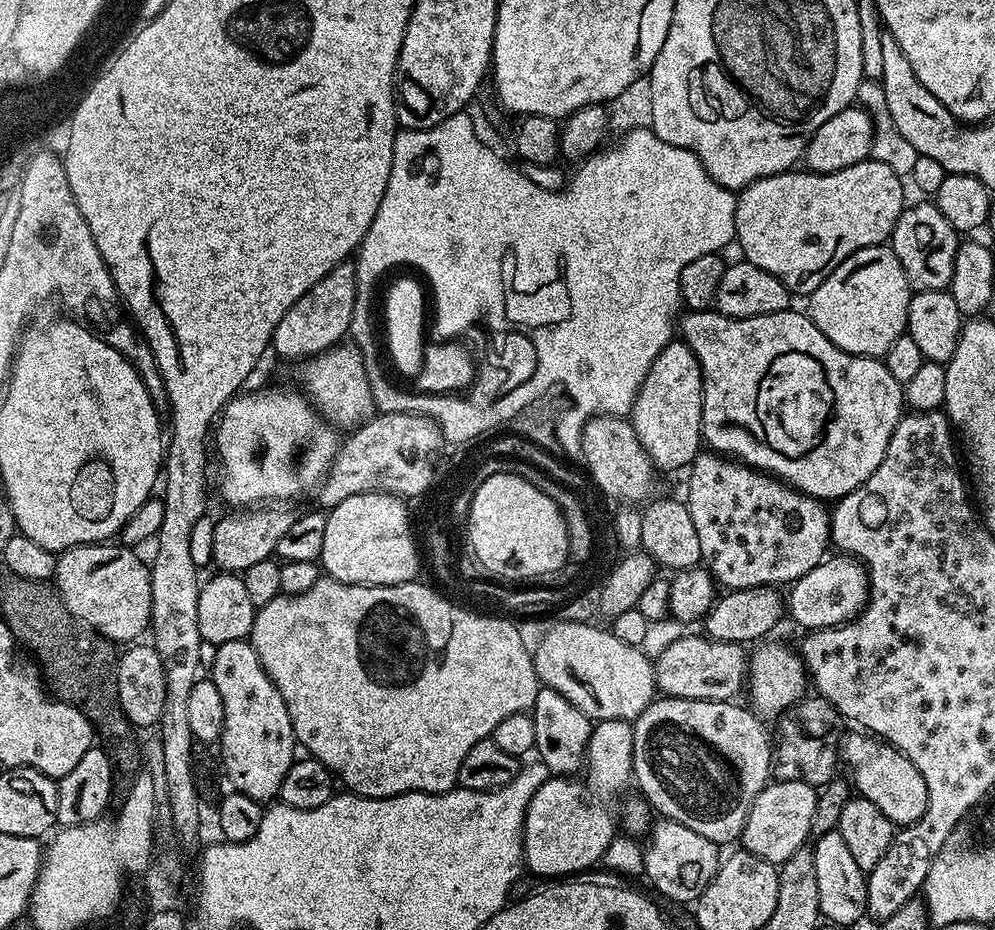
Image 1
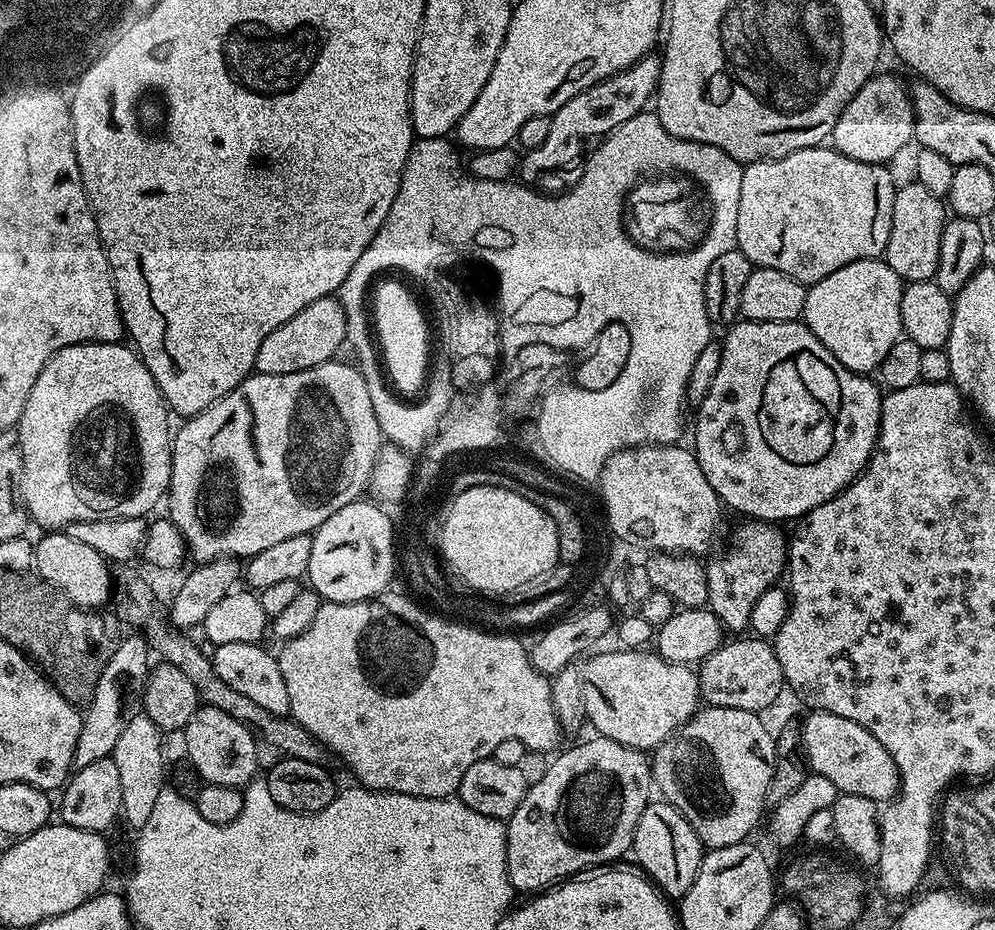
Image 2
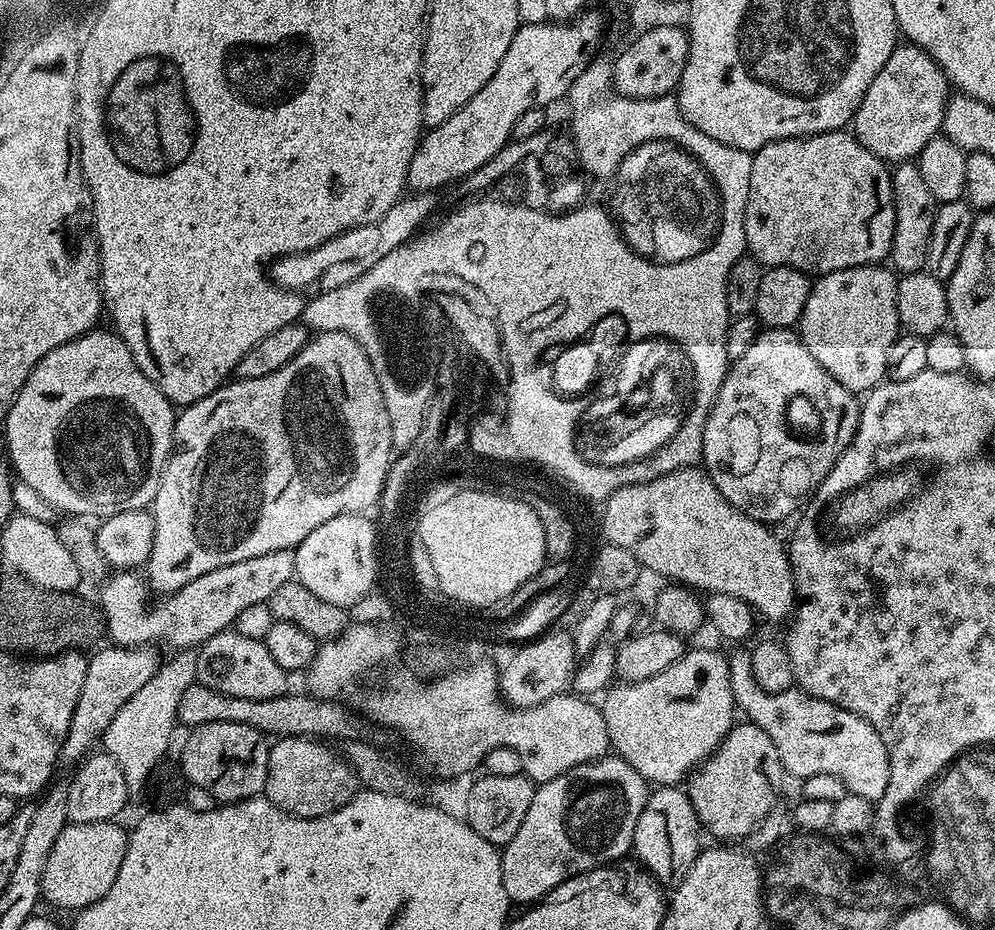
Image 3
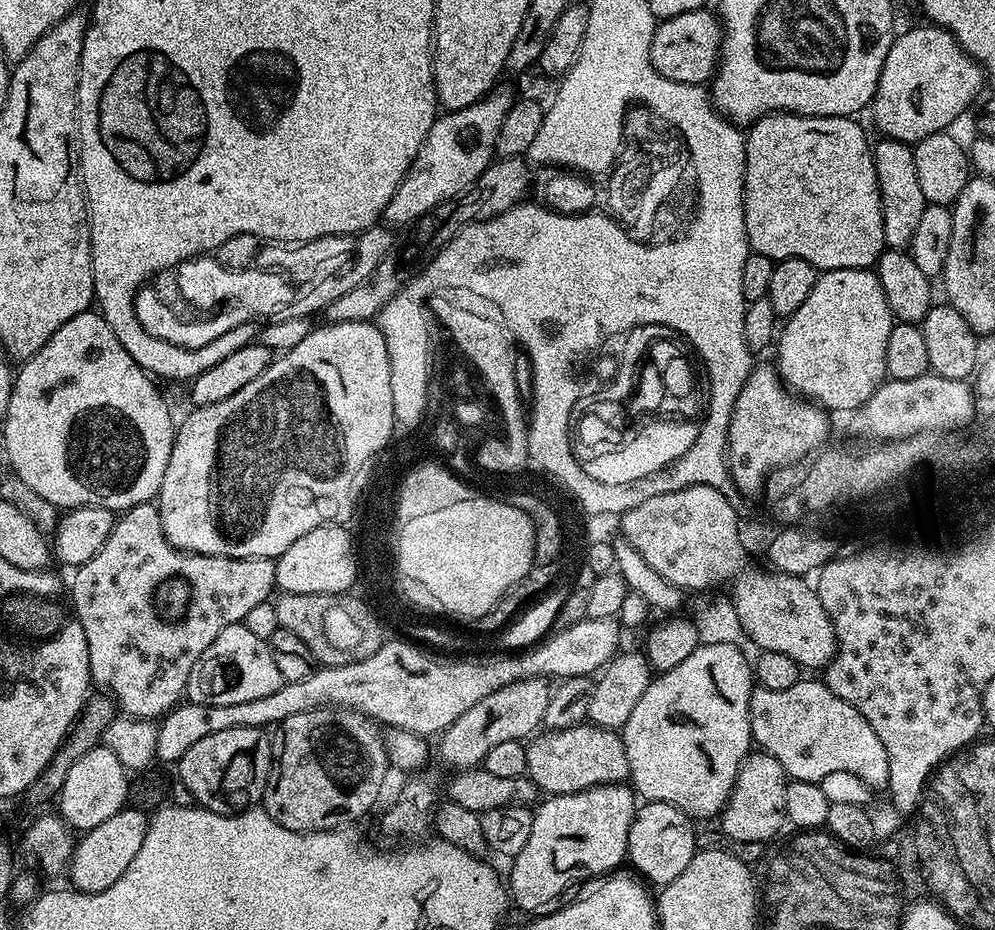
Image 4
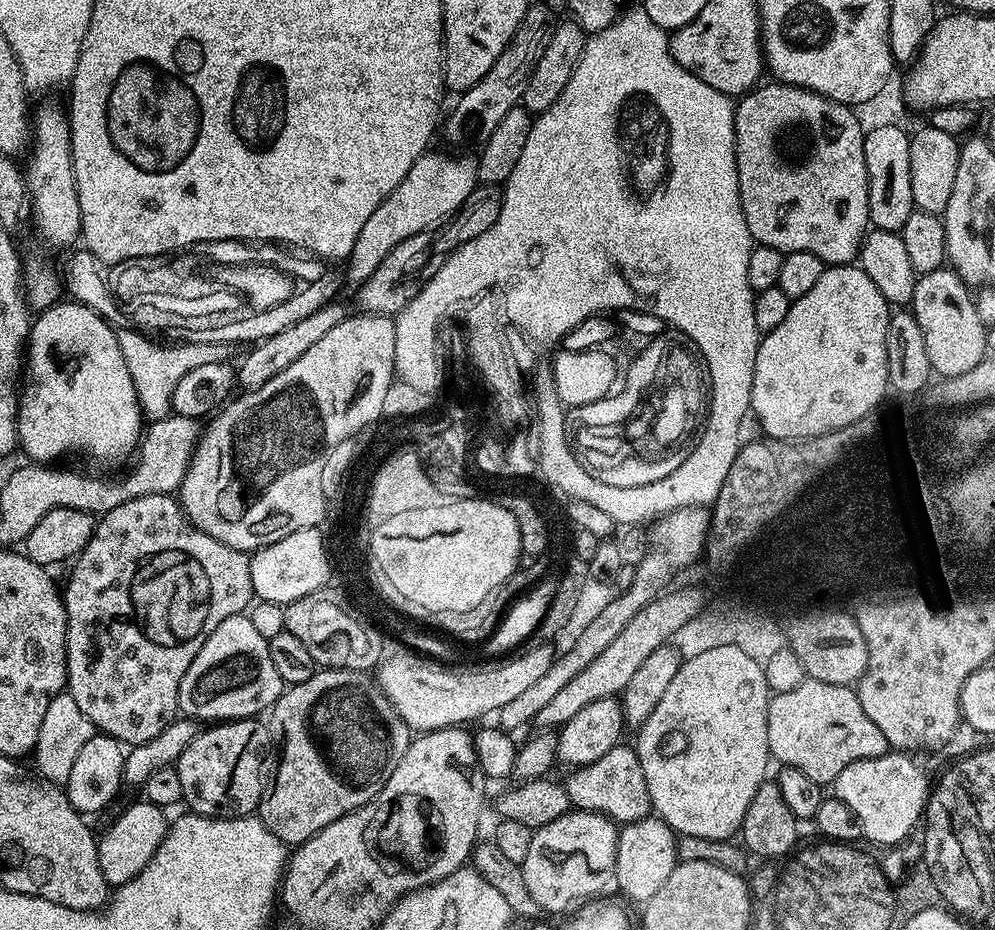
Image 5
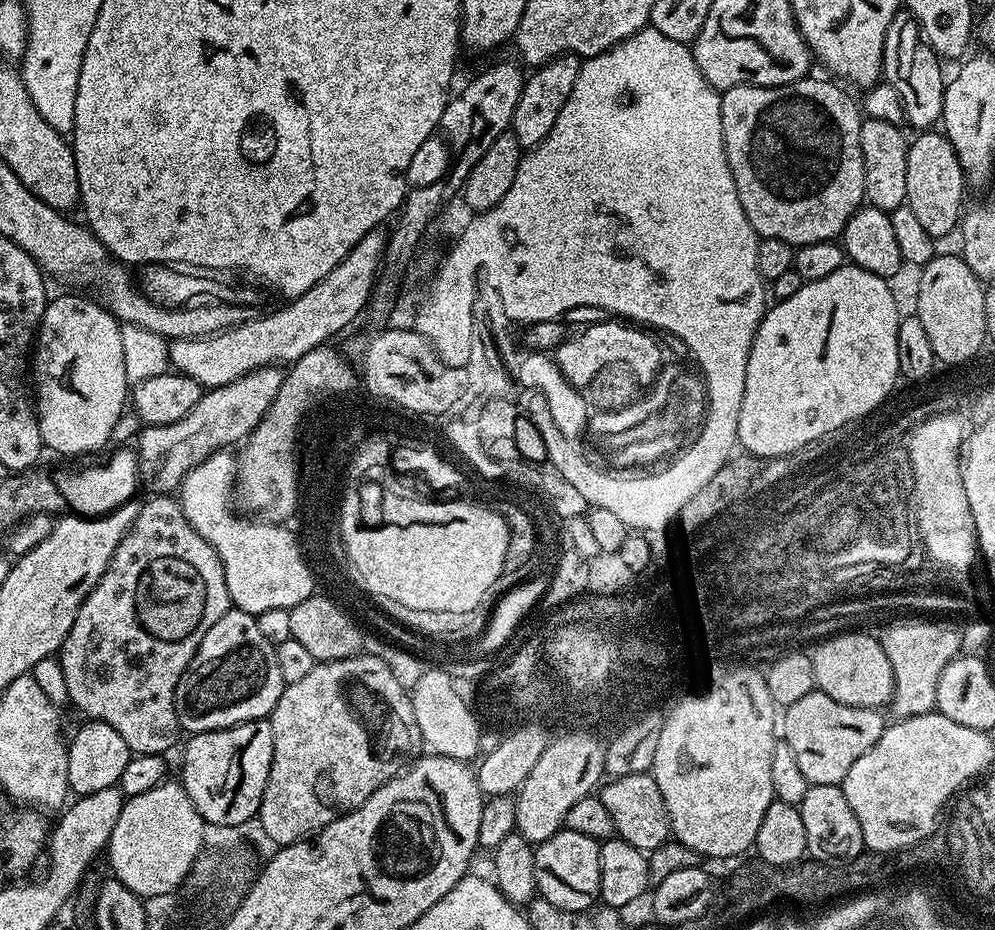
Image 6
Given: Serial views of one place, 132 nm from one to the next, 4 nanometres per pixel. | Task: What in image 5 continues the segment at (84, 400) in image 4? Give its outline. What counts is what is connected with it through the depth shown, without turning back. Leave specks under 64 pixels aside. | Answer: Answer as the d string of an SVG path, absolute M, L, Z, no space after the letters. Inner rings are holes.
M57 302L31 321L26 345L26 375L18 396L16 439L32 462L56 462L67 452L85 452L96 460L124 460L135 453L142 435L140 403L118 350L116 328L94 310L77 302Z

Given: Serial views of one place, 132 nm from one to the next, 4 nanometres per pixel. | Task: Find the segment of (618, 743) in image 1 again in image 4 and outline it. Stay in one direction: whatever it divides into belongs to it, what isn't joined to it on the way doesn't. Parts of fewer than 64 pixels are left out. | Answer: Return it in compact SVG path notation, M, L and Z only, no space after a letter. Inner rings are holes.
M624 782L618 784L599 784L598 786L594 786L593 788L587 788L586 790L582 790L581 792L571 792L570 794L562 794L561 796L549 795L547 798L541 799L539 801L538 807L532 813L532 825L530 826L530 842L526 842L526 846L522 846L522 850L520 851L520 853L516 857L514 857L514 859L511 861L512 873L510 873L509 876L506 876L506 888L507 891L510 893L511 903L513 900L513 902L516 903L518 907L525 908L526 911L528 912L533 911L532 913L535 913L537 910L540 910L540 909L535 910L535 908L540 908L543 906L543 904L550 903L551 900L555 898L555 896L562 895L563 892L566 891L567 888L570 887L571 884L575 882L575 880L584 880L587 878L587 876L596 876L592 878L600 878L603 877L605 874L611 873L613 870L619 869L616 867L618 867L619 864L622 862L625 863L628 854L628 835L630 834L630 826L632 825L632 819L636 817L637 807L638 807L638 797L635 791L633 791L633 789L629 787L627 783Z

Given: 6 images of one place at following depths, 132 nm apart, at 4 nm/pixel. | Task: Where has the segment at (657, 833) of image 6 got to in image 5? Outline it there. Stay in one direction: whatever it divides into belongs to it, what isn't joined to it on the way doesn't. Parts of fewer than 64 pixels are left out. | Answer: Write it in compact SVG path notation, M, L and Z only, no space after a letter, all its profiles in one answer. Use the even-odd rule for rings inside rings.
M621 742L611 748L598 762L590 762L584 768L577 768L566 780L568 797L572 808L582 812L600 812L616 821L617 825L633 824L649 819L652 812L650 790L646 790L646 778L642 775L642 762L638 762L635 747Z

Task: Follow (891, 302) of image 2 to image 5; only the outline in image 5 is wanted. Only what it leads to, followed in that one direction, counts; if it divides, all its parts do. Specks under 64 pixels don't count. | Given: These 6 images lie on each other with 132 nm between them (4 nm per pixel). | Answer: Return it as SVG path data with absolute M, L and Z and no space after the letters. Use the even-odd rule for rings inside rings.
M828 266L825 267L822 278L812 287L807 294L802 294L802 298L792 301L790 310L786 314L786 319L779 326L774 326L774 330L763 333L758 354L754 362L754 382L752 383L752 406L751 415L756 415L756 420L760 423L760 428L765 437L772 437L773 440L799 441L805 442L813 437L826 435L827 432L836 431L842 427L849 427L851 423L862 419L868 412L874 412L881 407L880 399L884 396L884 391L889 391L888 367L886 366L886 330L888 329L888 318L890 315L890 305L882 290L870 282L868 275L859 266Z

